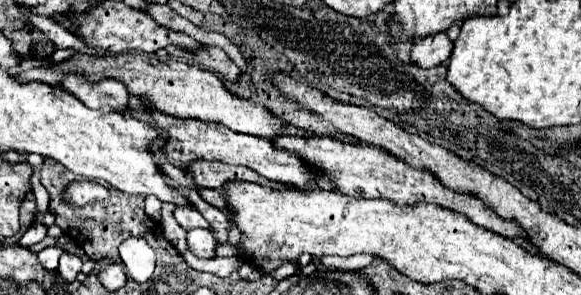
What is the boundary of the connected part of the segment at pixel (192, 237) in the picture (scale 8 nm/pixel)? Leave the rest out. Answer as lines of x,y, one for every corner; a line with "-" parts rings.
194,229
188,231
188,249
196,255
196,257
204,257
204,259
212,259
216,255
216,239
210,231
204,229

